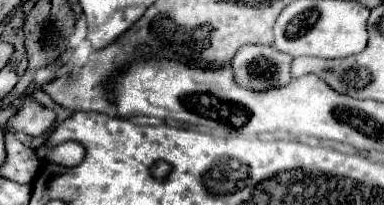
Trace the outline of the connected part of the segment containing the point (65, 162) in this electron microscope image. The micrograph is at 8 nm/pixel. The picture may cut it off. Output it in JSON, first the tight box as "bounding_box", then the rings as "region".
{"bounding_box":[36,142,85,166],"region":[[[63,142],[59,146],[43,145],[36,150],[36,153],[40,160],[49,160],[61,166],[77,166],[85,156],[85,148],[77,142]]]}

